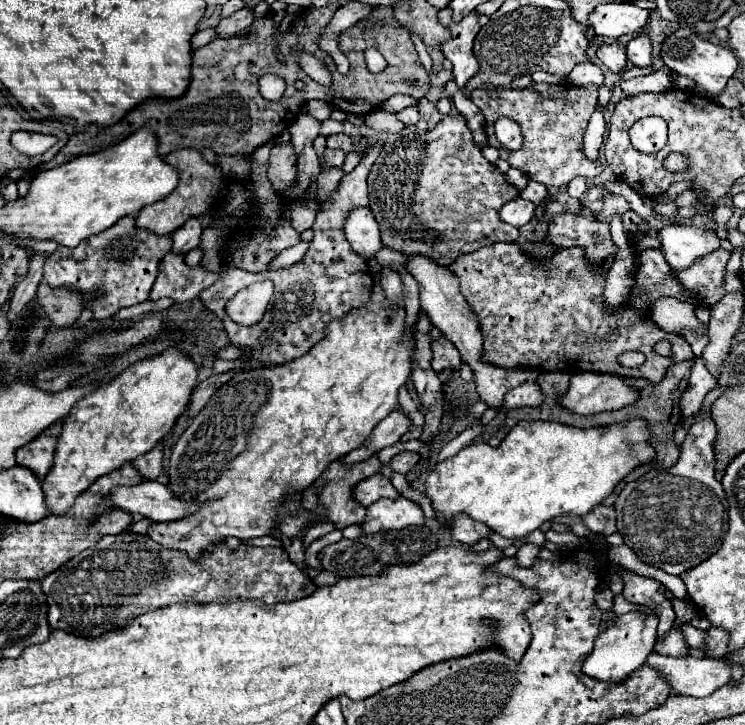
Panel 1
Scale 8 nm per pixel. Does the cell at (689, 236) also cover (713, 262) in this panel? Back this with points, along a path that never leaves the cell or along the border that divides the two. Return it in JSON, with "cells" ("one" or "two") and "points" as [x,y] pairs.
{"cells":"two","points":[[676,272],[688,269],[688,267],[692,266],[697,260],[700,260],[702,257],[708,255],[708,253],[713,253],[716,249],[720,248]]}

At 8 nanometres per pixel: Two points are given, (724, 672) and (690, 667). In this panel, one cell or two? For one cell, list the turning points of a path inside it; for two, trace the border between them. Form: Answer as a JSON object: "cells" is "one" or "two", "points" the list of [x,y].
{"cells":"one","points":[[707,669]]}

